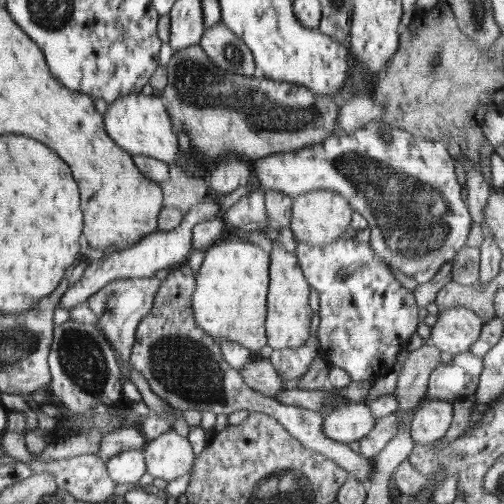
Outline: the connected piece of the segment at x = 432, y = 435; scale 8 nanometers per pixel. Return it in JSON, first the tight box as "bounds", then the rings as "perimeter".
{"bounds":[410,400,453,444],"perimeter":[[[427,400],[413,414],[410,436],[415,444],[440,441],[452,422],[453,406],[441,400]]]}

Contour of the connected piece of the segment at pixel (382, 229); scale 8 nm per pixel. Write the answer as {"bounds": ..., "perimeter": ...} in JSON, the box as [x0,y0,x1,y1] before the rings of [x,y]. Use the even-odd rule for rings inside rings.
{"bounds":[251,120,474,284],"perimeter":[[[381,120],[368,122],[352,133],[336,131],[320,144],[256,159],[251,168],[263,191],[277,190],[292,199],[316,190],[330,190],[341,195],[367,220],[369,246],[374,253],[390,268],[413,277],[418,284],[432,280],[442,266],[453,261],[464,248],[474,225],[467,203],[462,200],[462,186],[447,144],[441,140],[420,139],[404,130],[388,127]],[[384,132],[388,132],[388,142],[383,138]]]}

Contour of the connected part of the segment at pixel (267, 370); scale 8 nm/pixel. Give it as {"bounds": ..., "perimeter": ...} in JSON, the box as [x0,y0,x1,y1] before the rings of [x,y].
{"bounds":[239,359,284,399],"perimeter":[[[270,359],[250,360],[239,373],[249,388],[260,394],[275,399],[279,392],[284,392],[284,378],[276,372]]]}

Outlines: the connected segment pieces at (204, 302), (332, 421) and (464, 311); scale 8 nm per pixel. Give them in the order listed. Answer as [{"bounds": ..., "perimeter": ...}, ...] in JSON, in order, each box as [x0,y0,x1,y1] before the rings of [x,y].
[{"bounds":[192,238,271,351],"perimeter":[[[230,238],[204,253],[206,257],[196,272],[196,290],[192,294],[196,325],[216,341],[226,339],[248,350],[259,351],[267,344],[265,322],[271,254],[256,244]]]},{"bounds":[322,402,376,443],"perimeter":[[[352,402],[325,416],[322,431],[334,441],[351,443],[364,438],[376,423],[376,417],[366,403]]]},{"bounds":[430,308,484,355],"perimeter":[[[448,308],[439,312],[436,323],[431,326],[430,340],[442,352],[457,355],[470,350],[484,325],[484,319],[473,308]]]}]

